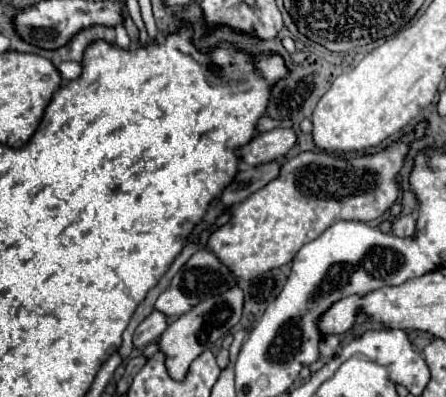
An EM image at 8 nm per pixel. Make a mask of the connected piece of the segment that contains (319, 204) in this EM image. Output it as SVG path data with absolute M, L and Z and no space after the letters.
M419 123L413 135L407 135L399 143L373 155L333 157L321 151L305 151L287 159L281 167L281 177L233 207L229 221L209 235L205 247L217 255L237 281L249 281L257 273L287 265L305 243L317 239L335 221L379 219L399 197L395 177L409 151L409 143L423 137L423 133L425 123Z

